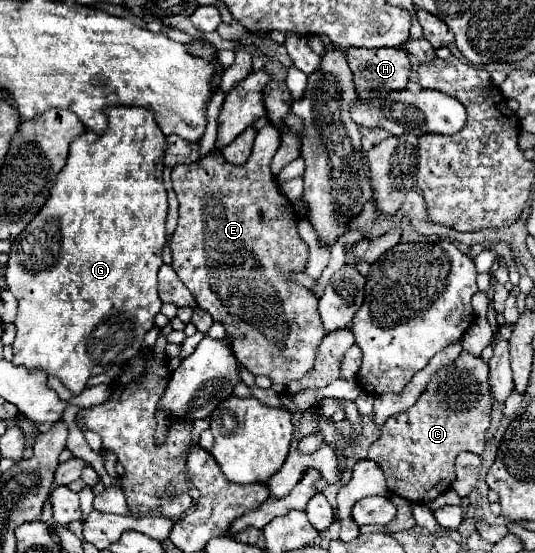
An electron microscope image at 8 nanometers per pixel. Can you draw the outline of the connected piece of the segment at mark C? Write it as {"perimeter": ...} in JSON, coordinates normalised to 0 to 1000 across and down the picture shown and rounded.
{"perimeter":[[[864,638],[841,664],[826,664],[807,682],[796,707],[766,740],[721,758],[710,790],[688,812],[688,830],[714,844],[729,892],[770,910],[804,913],[849,873],[849,830],[856,819],[882,816],[901,823],[916,740],[912,660],[897,646]]]}

